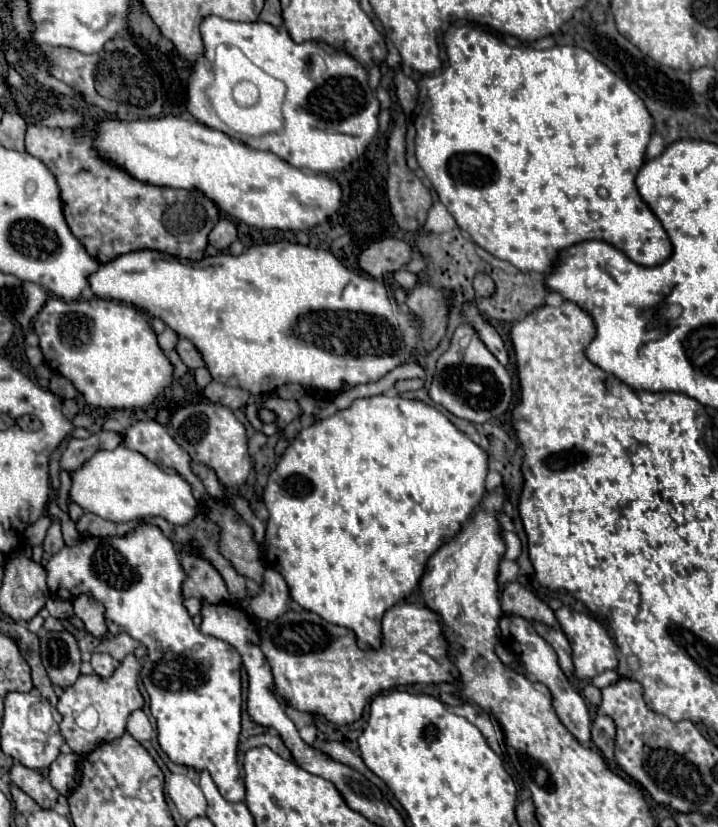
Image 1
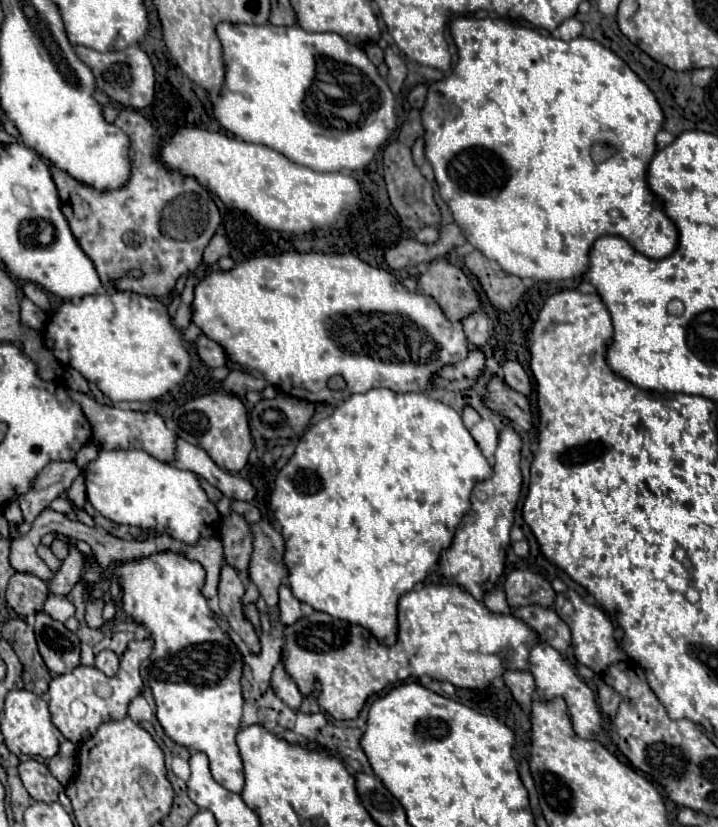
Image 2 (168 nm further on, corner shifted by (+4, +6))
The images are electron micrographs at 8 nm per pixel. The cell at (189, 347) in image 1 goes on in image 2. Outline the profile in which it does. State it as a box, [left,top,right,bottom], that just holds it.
[194,334,224,368]

